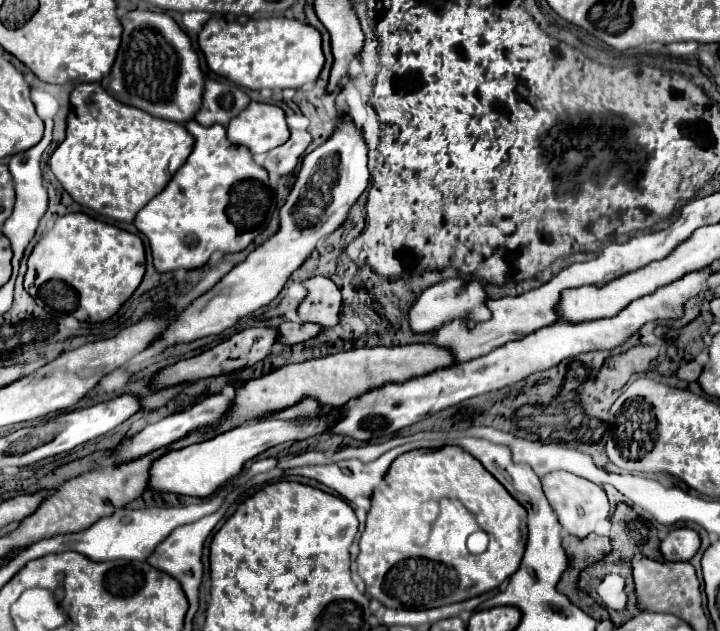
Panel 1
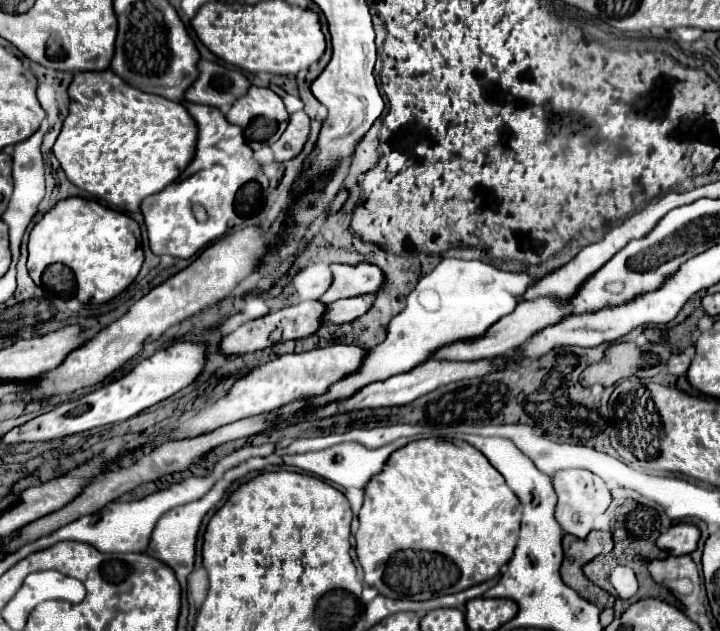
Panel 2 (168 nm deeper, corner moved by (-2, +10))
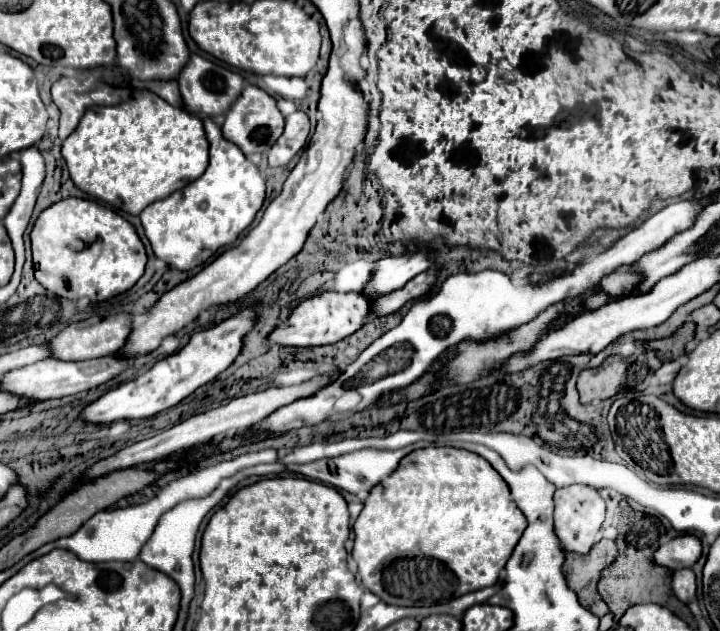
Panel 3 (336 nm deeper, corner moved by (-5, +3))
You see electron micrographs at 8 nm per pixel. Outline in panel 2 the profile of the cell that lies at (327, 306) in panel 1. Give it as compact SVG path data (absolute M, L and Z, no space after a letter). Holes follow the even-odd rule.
M330 264L332 270L332 284L330 288L318 298L322 304L332 304L342 298L360 296L364 292L376 292L380 284L384 282L384 274L374 264L358 264L358 266L346 266L346 264Z

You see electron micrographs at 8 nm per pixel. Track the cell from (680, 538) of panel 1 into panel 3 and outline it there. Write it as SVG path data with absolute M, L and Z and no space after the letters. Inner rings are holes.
M679 535L655 551L655 561L671 571L693 567L701 557L701 541L695 535Z

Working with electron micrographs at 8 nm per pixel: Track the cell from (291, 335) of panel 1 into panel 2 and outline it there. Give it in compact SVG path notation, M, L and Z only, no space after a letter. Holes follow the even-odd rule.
M358 296L358 298L344 298L338 300L334 304L326 306L326 318L322 318L322 322L332 322L332 324L344 324L344 322L352 322L358 316L362 316L370 306Z

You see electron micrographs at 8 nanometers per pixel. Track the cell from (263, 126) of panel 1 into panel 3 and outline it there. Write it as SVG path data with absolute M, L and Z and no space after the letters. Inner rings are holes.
M247 85L227 113L227 119L223 125L223 137L227 141L237 143L243 153L267 153L269 147L283 133L283 125L285 125L285 119L281 115L281 111L277 109L275 99L261 87Z

